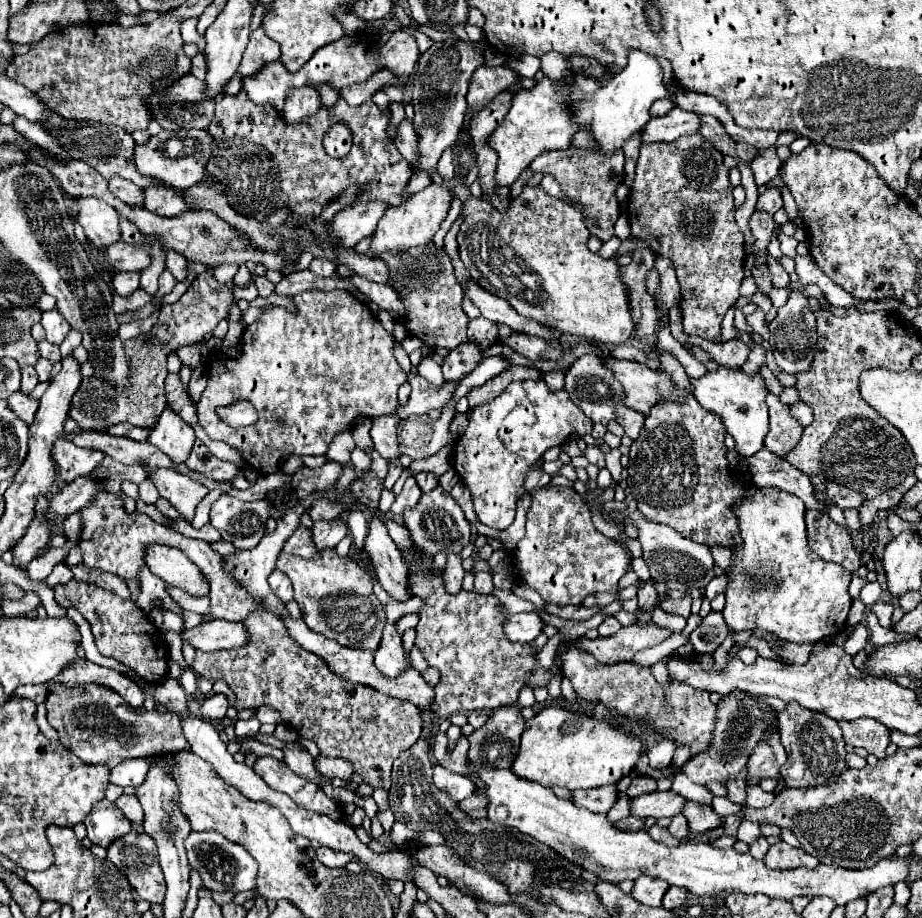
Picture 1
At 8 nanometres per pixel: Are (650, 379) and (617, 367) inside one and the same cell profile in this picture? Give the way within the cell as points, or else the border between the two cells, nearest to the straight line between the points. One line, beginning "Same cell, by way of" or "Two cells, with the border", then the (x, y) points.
Same cell, by way of (634, 377)

